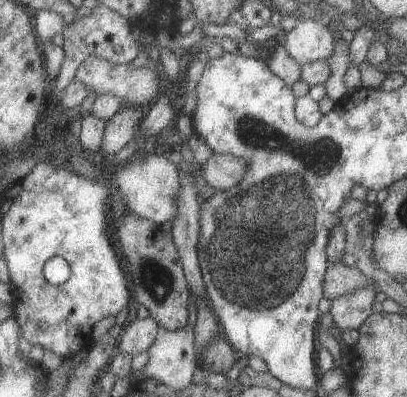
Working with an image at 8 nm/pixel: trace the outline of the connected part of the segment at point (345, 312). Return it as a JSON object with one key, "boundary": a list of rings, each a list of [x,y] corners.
{"boundary":[[[366,286],[334,298],[330,310],[334,325],[341,333],[347,329],[359,330],[373,314],[372,305],[375,297],[376,289]]]}

